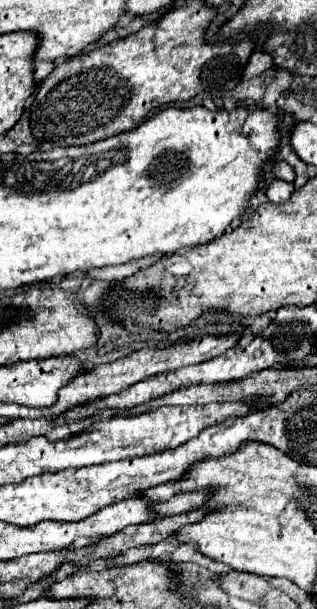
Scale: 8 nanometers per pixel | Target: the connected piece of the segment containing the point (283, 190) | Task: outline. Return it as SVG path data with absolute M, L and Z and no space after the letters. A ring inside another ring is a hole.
M267 178L267 188L265 188L265 196L269 202L273 204L281 204L285 202L291 194L293 194L295 186L293 182L285 182L281 178Z

